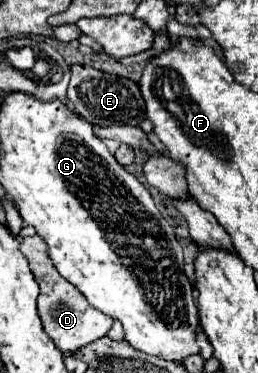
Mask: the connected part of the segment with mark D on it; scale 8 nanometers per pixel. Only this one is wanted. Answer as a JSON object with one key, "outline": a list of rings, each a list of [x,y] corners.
{"outline":[[[39,235],[23,237],[21,239],[21,253],[29,259],[29,267],[35,275],[35,281],[41,287],[41,293],[37,299],[37,309],[39,309],[39,317],[43,321],[43,329],[53,339],[53,343],[57,345],[57,349],[61,353],[65,353],[65,355],[75,353],[81,347],[107,335],[107,331],[113,325],[113,319],[109,315],[101,313],[99,309],[95,309],[93,305],[89,305],[87,299],[79,293],[79,289],[75,289],[67,279],[63,279],[59,275],[53,261],[49,259],[49,247]]]}

